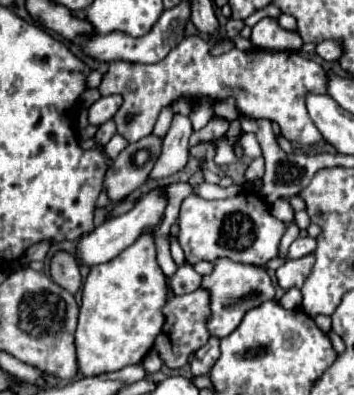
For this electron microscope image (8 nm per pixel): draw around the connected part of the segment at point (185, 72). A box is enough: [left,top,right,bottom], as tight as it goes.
[99,35,325,145]

